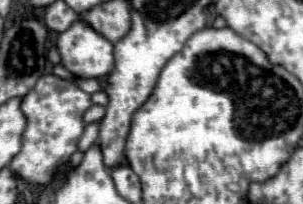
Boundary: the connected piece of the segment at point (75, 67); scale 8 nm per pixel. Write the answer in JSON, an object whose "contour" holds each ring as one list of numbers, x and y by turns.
{"contour":[[77,19,57,39,61,65,79,79,103,79,113,69,113,43]]}

